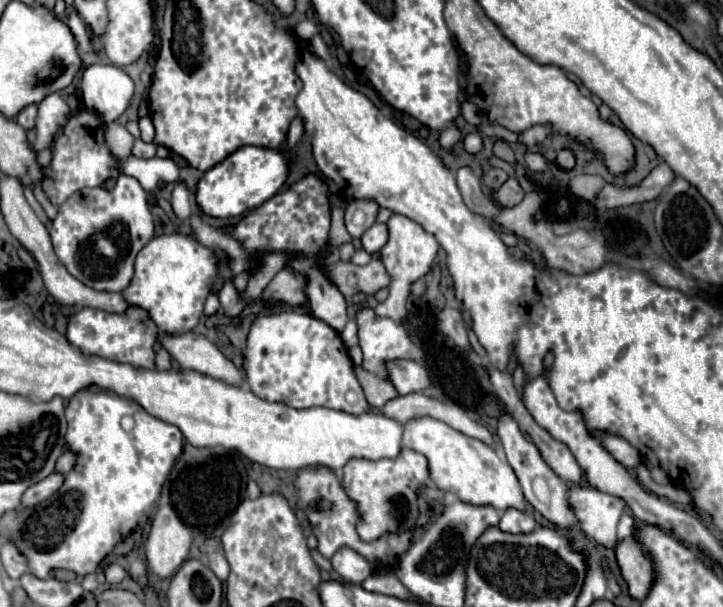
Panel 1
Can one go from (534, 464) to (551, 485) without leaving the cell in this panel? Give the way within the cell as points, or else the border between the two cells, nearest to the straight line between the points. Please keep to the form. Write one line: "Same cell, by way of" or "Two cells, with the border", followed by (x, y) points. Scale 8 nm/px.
Same cell, by way of (552, 483)

